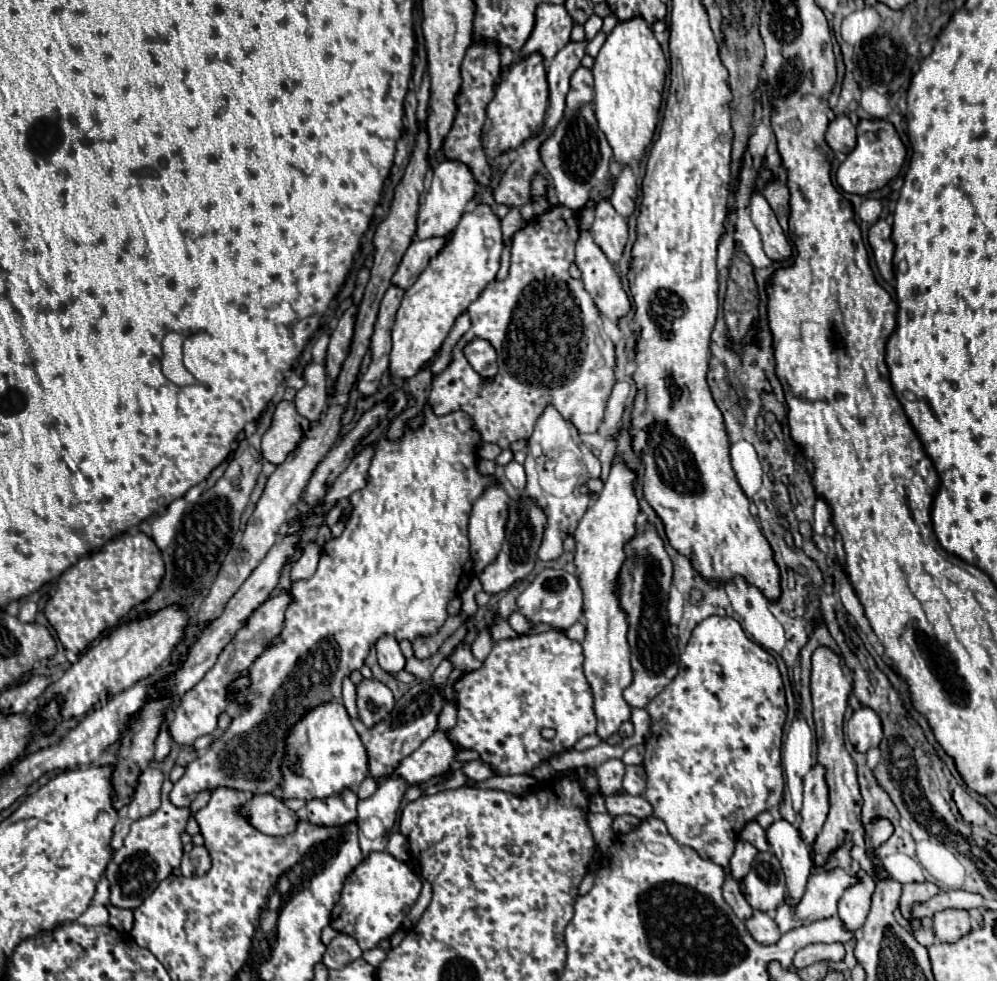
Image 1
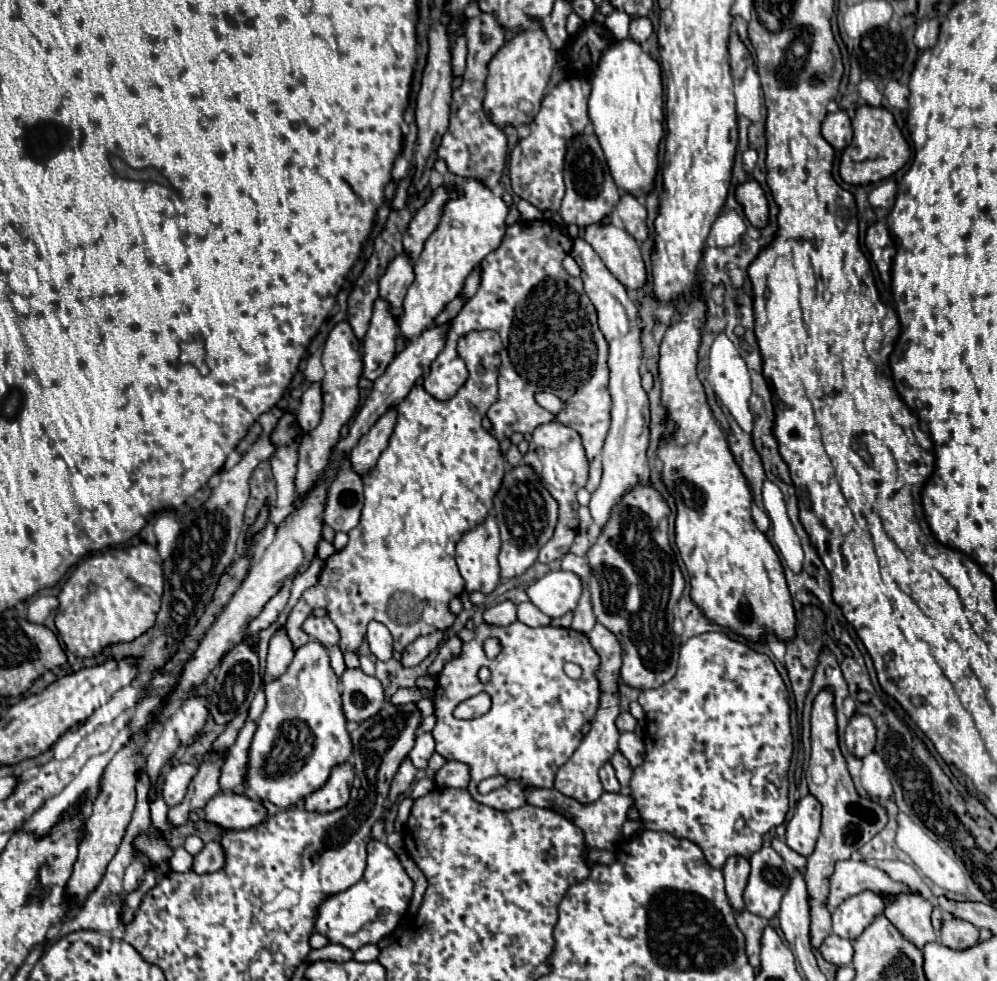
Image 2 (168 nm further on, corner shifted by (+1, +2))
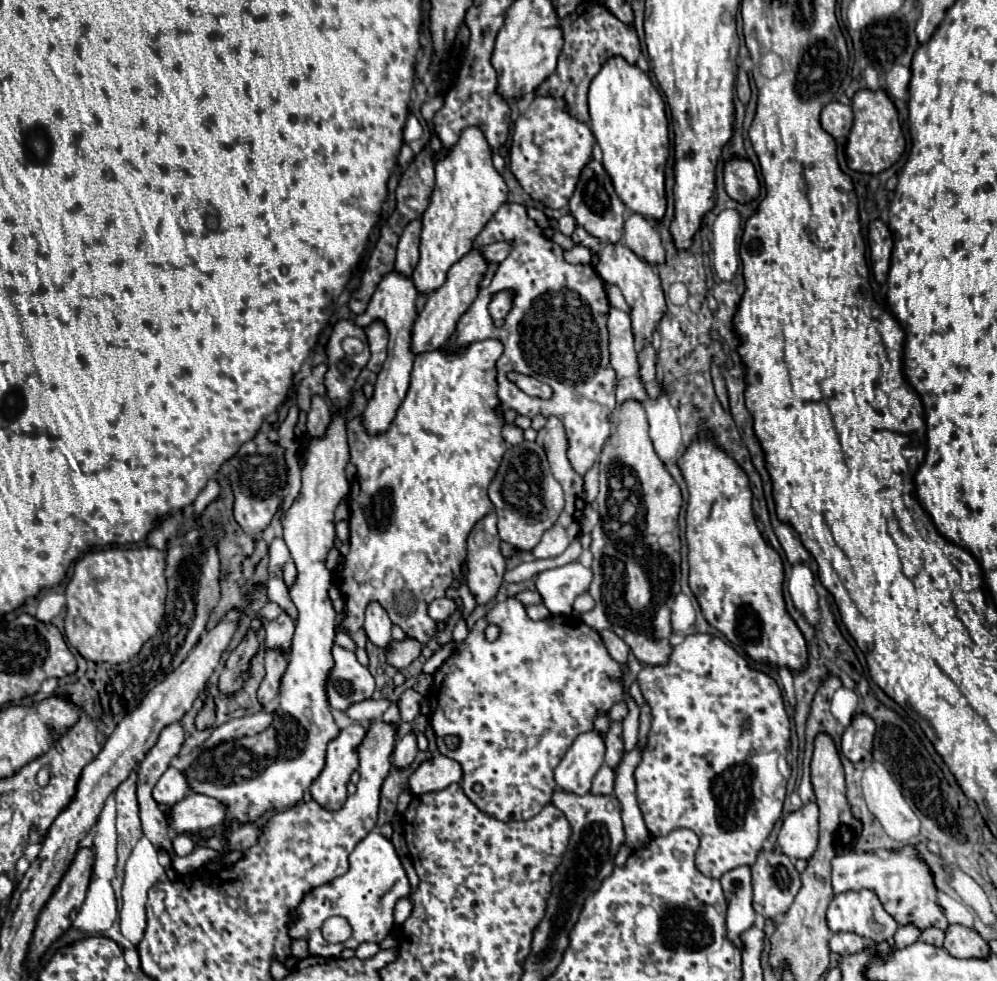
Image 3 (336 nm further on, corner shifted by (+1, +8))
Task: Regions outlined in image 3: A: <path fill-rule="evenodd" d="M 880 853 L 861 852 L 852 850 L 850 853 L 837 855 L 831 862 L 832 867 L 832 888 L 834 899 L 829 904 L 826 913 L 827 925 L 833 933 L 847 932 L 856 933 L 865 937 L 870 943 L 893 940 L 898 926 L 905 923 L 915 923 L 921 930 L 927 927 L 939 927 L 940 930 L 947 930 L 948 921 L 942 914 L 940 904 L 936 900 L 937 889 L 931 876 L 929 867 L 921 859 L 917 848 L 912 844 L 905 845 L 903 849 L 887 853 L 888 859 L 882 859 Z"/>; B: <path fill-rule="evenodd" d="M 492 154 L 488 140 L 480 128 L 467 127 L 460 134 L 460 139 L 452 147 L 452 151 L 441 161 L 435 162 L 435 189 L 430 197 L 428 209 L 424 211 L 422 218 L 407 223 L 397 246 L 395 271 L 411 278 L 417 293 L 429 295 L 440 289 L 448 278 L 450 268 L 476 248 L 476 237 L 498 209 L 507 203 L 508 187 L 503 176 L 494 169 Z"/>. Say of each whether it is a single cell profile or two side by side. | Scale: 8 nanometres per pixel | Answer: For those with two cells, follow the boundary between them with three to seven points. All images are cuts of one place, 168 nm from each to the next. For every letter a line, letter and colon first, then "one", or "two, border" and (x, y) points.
A: two, border (835, 894), (846, 890), (867, 888), (877, 897), (883, 908), (899, 925)
B: two, border (421, 218), (418, 260), (413, 267), (411, 277)

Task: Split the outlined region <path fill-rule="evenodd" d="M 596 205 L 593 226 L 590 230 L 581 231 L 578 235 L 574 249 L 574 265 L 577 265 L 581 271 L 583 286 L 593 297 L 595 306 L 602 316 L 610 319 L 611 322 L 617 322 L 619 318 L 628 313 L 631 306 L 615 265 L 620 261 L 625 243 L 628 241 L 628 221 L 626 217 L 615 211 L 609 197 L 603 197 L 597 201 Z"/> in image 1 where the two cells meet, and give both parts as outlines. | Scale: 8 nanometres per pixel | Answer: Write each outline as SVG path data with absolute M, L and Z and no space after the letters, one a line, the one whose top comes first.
M603 197L596 205L595 221L590 231L595 243L601 247L608 259L616 264L620 261L628 241L628 221L615 211L609 197Z
M590 230L580 232L574 252L574 265L577 265L579 271L581 271L581 280L585 290L593 297L595 306L599 309L602 316L610 319L611 322L617 322L619 318L628 313L631 305L630 299L628 299L623 289L620 274L616 269L615 263L612 263L607 255L603 253L601 247L595 243L595 238Z

